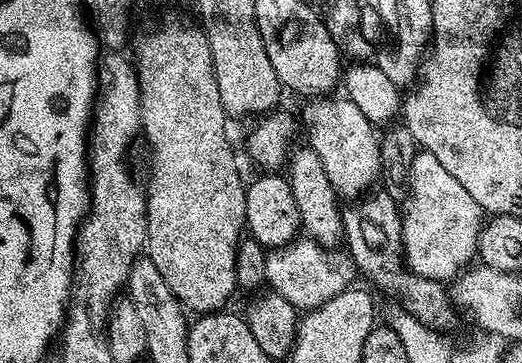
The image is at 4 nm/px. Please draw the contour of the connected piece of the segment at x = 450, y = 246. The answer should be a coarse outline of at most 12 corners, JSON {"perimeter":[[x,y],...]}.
{"perimeter":[[419,150],[401,204],[410,271],[450,281],[485,213]]}

